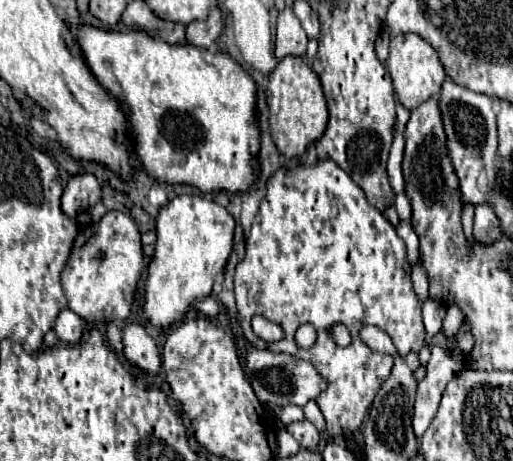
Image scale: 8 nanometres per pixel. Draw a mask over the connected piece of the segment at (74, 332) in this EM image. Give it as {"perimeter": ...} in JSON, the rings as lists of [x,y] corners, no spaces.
{"perimeter":[[[69,309],[61,311],[55,323],[55,333],[63,343],[77,343],[85,333],[85,329],[87,329],[87,323],[81,321],[81,317],[77,317]]]}

